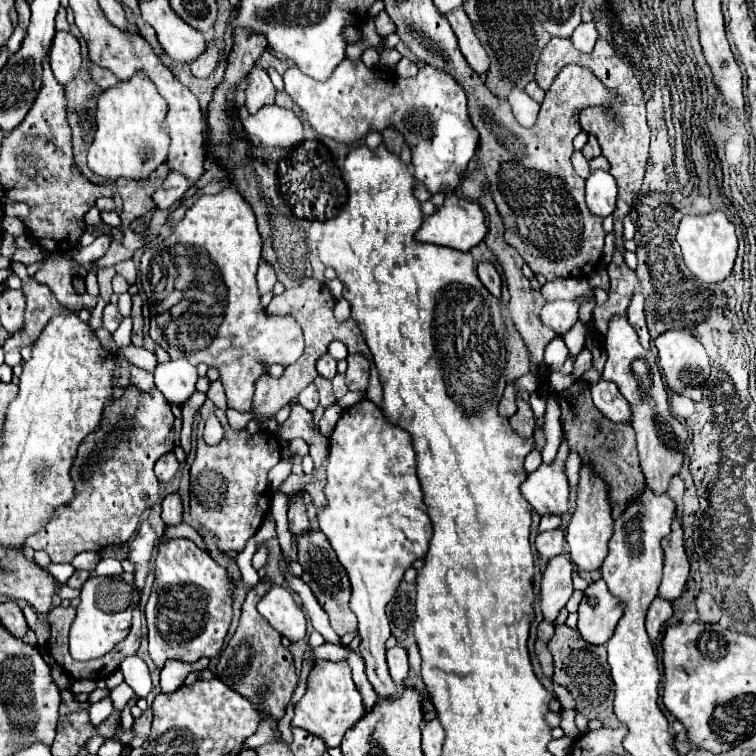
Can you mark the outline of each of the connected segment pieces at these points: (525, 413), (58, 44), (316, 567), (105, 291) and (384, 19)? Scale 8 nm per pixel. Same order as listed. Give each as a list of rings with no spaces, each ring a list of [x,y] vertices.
[[[521,397],[517,399],[517,407],[519,411],[509,419],[511,423],[511,429],[515,433],[519,433],[521,437],[533,437],[533,429],[535,429],[535,421],[533,421],[533,413],[531,413],[531,407],[527,401],[523,401]]]
[[[63,31],[55,33],[53,45],[49,51],[49,59],[51,59],[51,69],[53,69],[55,79],[63,87],[69,85],[81,69],[81,45],[79,45],[79,41],[71,33],[63,33]]]
[[[309,531],[309,533],[305,533],[305,537],[297,537],[297,561],[303,567],[301,579],[311,587],[319,605],[329,615],[329,621],[331,621],[331,627],[335,629],[335,633],[339,637],[343,637],[345,633],[355,633],[357,617],[349,609],[349,599],[351,599],[349,577],[345,573],[345,567],[339,563],[337,555],[333,553],[327,537],[321,531]]]
[[[107,267],[107,269],[99,269],[97,273],[97,281],[99,281],[99,293],[101,297],[105,299],[105,303],[111,301],[111,295],[113,295],[113,289],[111,289],[111,279],[115,275],[115,269],[113,267]]]
[[[381,11],[381,13],[375,17],[375,27],[377,27],[377,33],[379,33],[381,37],[387,37],[387,35],[395,33],[395,25],[393,25],[391,17],[389,17],[385,11]]]

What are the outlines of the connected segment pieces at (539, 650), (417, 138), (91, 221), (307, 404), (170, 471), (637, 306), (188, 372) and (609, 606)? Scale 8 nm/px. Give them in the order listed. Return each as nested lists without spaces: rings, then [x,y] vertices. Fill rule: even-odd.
[[[538,639],[535,643],[535,652],[538,660],[540,660],[539,663],[542,667],[544,674],[547,677],[551,678],[554,670],[554,665],[552,655],[548,650],[547,644]]]
[[[343,59],[325,83],[313,81],[297,67],[283,75],[285,93],[303,111],[309,125],[319,133],[339,143],[357,143],[367,131],[383,127],[397,127],[413,151],[413,175],[431,193],[453,191],[467,163],[473,159],[479,133],[467,115],[467,97],[461,85],[453,83],[447,73],[425,65],[413,79],[403,79],[393,71],[367,69],[363,61],[351,63]]]
[[[91,207],[91,209],[87,211],[87,215],[85,215],[85,223],[87,223],[87,231],[89,231],[89,233],[99,235],[97,231],[93,231],[93,227],[95,227],[95,225],[103,225],[103,221],[101,221],[101,217],[99,217],[99,209],[97,209],[97,207]]]
[[[315,383],[307,385],[307,387],[299,393],[297,401],[299,401],[307,411],[315,411],[315,407],[319,405],[319,395],[317,395],[317,387],[315,387]]]
[[[165,453],[155,463],[155,475],[159,481],[171,481],[179,469],[179,461],[173,453]]]
[[[635,293],[633,301],[631,301],[631,305],[629,305],[627,317],[629,317],[629,323],[633,325],[633,329],[637,331],[639,339],[641,339],[641,345],[643,345],[645,349],[649,349],[649,331],[647,331],[647,323],[645,323],[643,295],[641,295],[641,293]]]
[[[185,357],[155,367],[155,387],[169,403],[185,403],[195,393],[197,379],[197,367],[191,365]]]
[[[603,579],[591,583],[585,591],[585,597],[579,605],[579,625],[577,631],[581,637],[593,645],[605,643],[623,617],[625,605],[611,595],[607,583]]]

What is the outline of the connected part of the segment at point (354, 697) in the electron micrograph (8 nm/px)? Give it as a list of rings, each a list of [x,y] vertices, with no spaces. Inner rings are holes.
[[[317,659],[309,679],[307,679],[307,691],[301,697],[301,701],[295,705],[295,717],[291,721],[293,727],[301,727],[317,737],[321,737],[327,747],[339,747],[345,731],[353,727],[353,723],[365,713],[365,705],[361,701],[361,695],[351,679],[351,669],[347,661],[323,661]]]

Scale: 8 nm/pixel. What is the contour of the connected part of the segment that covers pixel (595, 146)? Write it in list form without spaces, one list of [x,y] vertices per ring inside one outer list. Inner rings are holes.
[[[589,135],[589,145],[584,146],[582,153],[588,160],[601,155],[601,148],[595,135]]]

